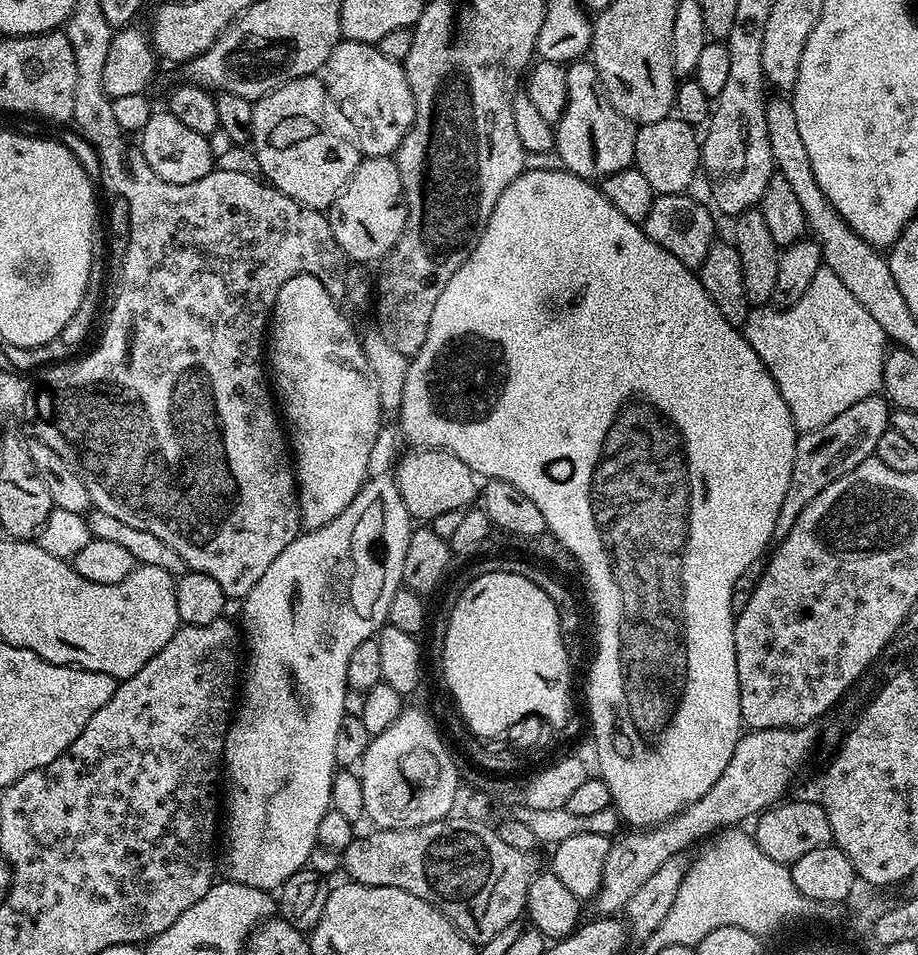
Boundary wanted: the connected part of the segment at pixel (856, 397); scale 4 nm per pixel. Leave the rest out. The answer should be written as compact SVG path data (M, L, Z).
M820 267L818 274L814 274L814 282L810 282L806 294L802 294L802 298L798 298L798 302L787 306L753 307L749 311L742 331L744 337L750 342L754 354L758 354L758 358L762 358L766 370L770 370L782 398L790 410L790 418L794 422L797 433L818 430L818 426L826 426L826 422L834 422L834 418L838 418L838 414L842 414L845 410L850 410L850 406L854 406L854 402L862 402L866 398L877 395L884 387L884 357L886 355L884 344L886 345L886 337L882 326L878 326L878 322L874 322L874 317L858 303L858 298L854 298L854 294L850 294L850 290L846 290L845 284L838 279L838 274L834 274L834 270L829 268Z

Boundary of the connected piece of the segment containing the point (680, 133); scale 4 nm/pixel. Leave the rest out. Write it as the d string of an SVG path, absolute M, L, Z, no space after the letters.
M673 114L662 118L662 122L650 122L637 127L634 138L634 166L650 182L659 195L687 193L696 172L701 171L701 137L693 125Z

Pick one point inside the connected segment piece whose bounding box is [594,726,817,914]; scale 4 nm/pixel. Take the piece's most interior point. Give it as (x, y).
(765, 761)

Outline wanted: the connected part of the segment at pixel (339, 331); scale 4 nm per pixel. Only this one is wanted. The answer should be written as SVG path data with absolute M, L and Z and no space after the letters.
M298 274L287 280L282 290L278 290L266 333L266 368L294 457L300 494L300 523L308 530L334 522L334 518L338 518L338 514L342 514L342 510L354 502L369 479L367 462L375 436L382 427L378 382L374 382L368 368L361 337L358 332L356 336L351 322L340 313L340 307L318 278Z

